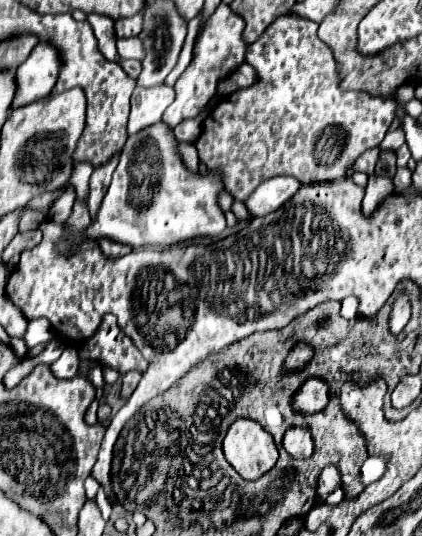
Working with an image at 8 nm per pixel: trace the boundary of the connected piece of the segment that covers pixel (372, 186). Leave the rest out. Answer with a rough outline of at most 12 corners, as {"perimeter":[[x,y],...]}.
{"perimeter":[[371,175],[362,201],[370,215],[393,193],[392,179]]}

